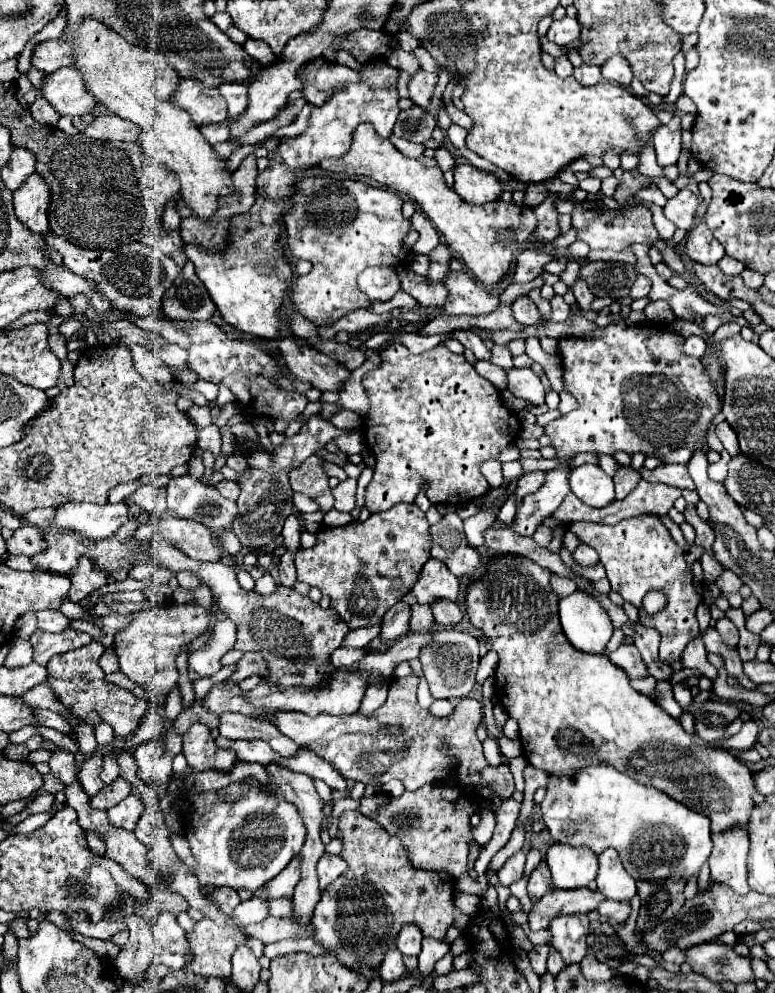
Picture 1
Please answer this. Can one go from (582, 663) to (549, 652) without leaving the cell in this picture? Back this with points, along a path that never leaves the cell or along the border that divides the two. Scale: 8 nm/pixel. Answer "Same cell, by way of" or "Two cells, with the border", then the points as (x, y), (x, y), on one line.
Same cell, by way of (565, 658)

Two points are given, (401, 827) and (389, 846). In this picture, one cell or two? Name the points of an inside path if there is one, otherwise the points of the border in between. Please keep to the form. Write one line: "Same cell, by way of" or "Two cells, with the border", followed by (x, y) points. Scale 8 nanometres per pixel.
Two cells, with the border (359, 811), (366, 815), (366, 817), (375, 819), (390, 835), (400, 839), (408, 850), (410, 861), (417, 868), (439, 871)

